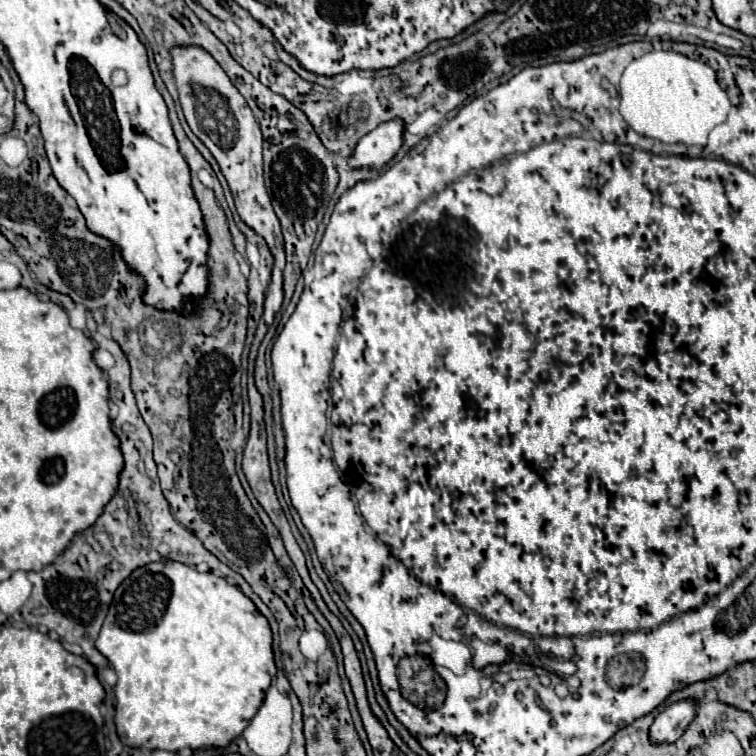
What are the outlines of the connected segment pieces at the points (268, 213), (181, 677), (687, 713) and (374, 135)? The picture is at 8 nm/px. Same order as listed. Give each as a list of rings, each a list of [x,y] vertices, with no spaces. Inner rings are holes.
[[[174,46],[170,50],[172,62],[174,62],[174,80],[180,94],[180,104],[186,116],[186,122],[190,124],[192,132],[206,144],[206,148],[212,152],[212,156],[218,160],[222,174],[228,180],[228,186],[232,190],[236,210],[240,218],[256,232],[260,234],[274,254],[274,270],[272,280],[266,292],[264,300],[264,312],[266,312],[266,324],[270,316],[274,316],[282,306],[284,290],[282,290],[282,272],[286,264],[284,256],[284,240],[280,232],[280,222],[272,210],[270,196],[264,188],[263,176],[263,135],[260,126],[246,104],[244,96],[234,88],[226,72],[220,68],[220,64],[212,58],[210,52],[206,52],[200,46]]]
[[[174,560],[146,564],[134,570],[116,588],[108,616],[96,638],[96,648],[116,670],[114,722],[120,740],[134,748],[178,752],[182,748],[198,750],[226,746],[232,738],[244,732],[276,676],[272,630],[254,602],[224,578],[214,576],[212,572],[198,572],[196,568]],[[208,618],[222,620],[222,626],[226,626],[236,638],[212,638],[208,626],[202,624]]]
[[[680,700],[670,706],[666,706],[664,712],[660,712],[650,726],[650,740],[652,742],[672,742],[682,736],[682,732],[688,728],[688,724],[696,716],[696,700]]]
[[[398,118],[382,122],[358,142],[354,154],[348,158],[350,168],[382,168],[384,164],[388,164],[404,144],[404,130],[406,126]]]

